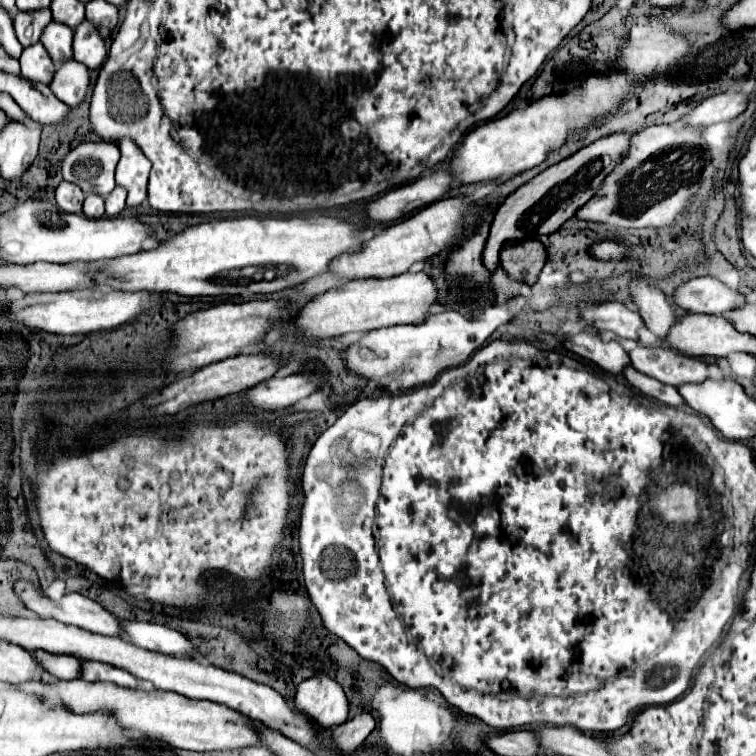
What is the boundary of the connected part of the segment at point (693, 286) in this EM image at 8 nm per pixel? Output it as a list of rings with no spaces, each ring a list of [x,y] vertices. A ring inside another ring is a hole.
[[[711,276],[691,278],[679,284],[671,300],[683,310],[699,314],[727,314],[737,304],[745,302],[745,298],[737,290],[727,288]]]

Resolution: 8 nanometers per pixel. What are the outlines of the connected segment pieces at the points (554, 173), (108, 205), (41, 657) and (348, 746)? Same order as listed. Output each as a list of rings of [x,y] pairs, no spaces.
[[[617,134],[617,136],[605,136],[573,156],[561,160],[559,164],[543,170],[533,180],[517,188],[511,196],[505,198],[505,202],[495,212],[495,220],[491,224],[489,238],[485,242],[481,262],[489,272],[495,272],[499,266],[499,252],[505,242],[509,240],[527,240],[541,234],[553,234],[557,232],[565,220],[569,220],[577,208],[581,208],[593,194],[601,188],[603,178],[615,168],[619,162],[619,156],[625,154],[625,148],[629,146],[629,134]]]
[[[117,186],[105,200],[105,214],[111,218],[117,216],[125,208],[125,196],[127,196],[127,192]]]
[[[37,650],[33,652],[35,658],[39,660],[39,664],[53,676],[61,678],[61,680],[71,680],[73,676],[79,676],[81,666],[79,660],[75,656],[67,656],[67,654],[51,654],[45,650]]]
[[[369,712],[357,714],[355,718],[347,720],[345,724],[337,726],[331,734],[331,740],[335,742],[337,750],[343,754],[351,754],[355,748],[361,746],[361,742],[371,734],[375,728],[375,720]]]

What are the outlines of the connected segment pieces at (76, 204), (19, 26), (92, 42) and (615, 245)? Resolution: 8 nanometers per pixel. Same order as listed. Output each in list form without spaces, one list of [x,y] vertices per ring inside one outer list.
[[[61,182],[61,184],[57,186],[55,196],[57,196],[57,206],[59,206],[63,212],[75,212],[75,214],[81,212],[85,194],[83,194],[83,190],[81,190],[77,184]]]
[[[41,8],[41,10],[31,10],[31,12],[19,12],[13,22],[15,22],[15,32],[21,42],[21,46],[31,46],[39,42],[39,36],[43,28],[51,22],[51,10]]]
[[[83,20],[75,28],[75,38],[73,38],[73,58],[81,60],[89,70],[99,68],[105,62],[107,48],[97,32],[95,24],[89,20]]]
[[[605,240],[605,242],[593,244],[591,254],[595,258],[599,258],[599,260],[621,260],[621,258],[627,256],[627,248],[623,244],[619,244],[619,242]]]

